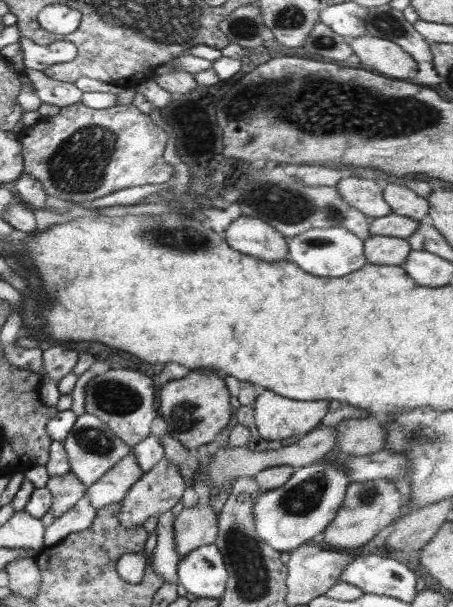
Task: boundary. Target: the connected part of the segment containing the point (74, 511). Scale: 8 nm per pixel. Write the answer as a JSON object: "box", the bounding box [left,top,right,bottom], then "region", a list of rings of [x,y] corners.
{"box":[45,495,95,547],"region":[[[85,495],[78,500],[78,503],[72,509],[68,509],[62,517],[55,518],[48,527],[45,527],[45,547],[60,543],[63,539],[66,539],[66,535],[84,531],[92,525],[95,515],[95,509]]]}

